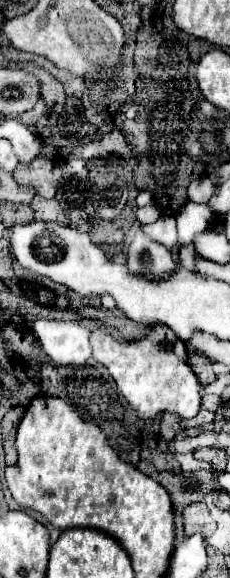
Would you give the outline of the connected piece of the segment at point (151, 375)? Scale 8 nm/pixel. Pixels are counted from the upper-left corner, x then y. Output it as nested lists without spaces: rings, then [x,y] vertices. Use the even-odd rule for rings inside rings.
[[[153,326],[151,332],[135,342],[121,344],[115,338],[95,330],[91,336],[93,358],[113,376],[117,390],[141,418],[153,418],[161,412],[173,412],[181,418],[193,418],[201,410],[201,386],[187,364],[185,344],[165,326]]]

